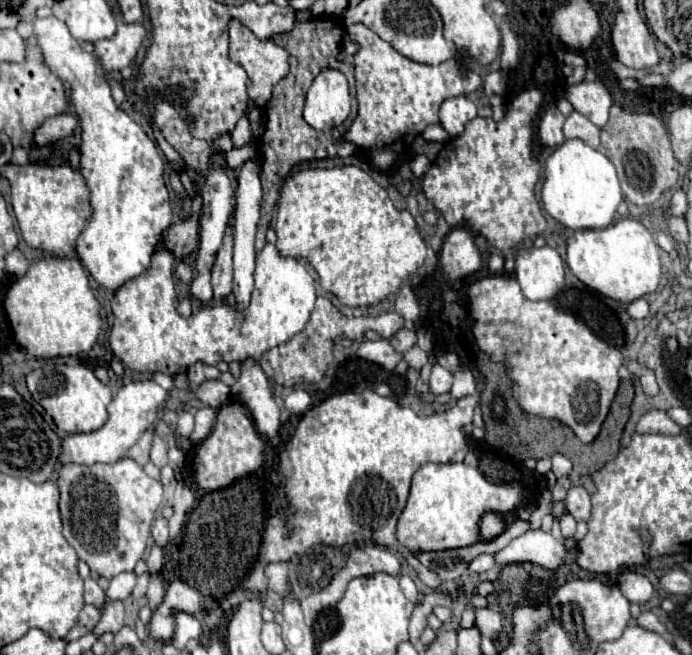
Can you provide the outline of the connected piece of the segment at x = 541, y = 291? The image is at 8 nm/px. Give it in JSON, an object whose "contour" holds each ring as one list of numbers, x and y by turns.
{"contour":[[547,245,521,249,515,257,515,279,527,299,553,299,565,281,563,259]]}

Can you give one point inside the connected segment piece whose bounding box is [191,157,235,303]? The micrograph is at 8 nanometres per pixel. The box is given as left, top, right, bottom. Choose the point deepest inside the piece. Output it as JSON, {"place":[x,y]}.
{"place":[218,200]}

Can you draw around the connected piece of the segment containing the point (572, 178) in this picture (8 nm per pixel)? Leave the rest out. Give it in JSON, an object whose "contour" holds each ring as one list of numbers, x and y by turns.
{"contour":[[573,137,559,145,545,161,545,181,541,187,543,209,569,229,603,229,613,223,619,201,623,195,619,193,619,179,613,163,589,147,581,139]]}

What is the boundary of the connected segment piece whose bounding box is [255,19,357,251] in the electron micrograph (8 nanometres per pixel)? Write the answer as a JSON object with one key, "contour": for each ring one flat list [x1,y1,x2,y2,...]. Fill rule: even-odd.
{"contour":[[325,19,325,21,295,21,295,25,293,25,291,31,273,35,273,41,289,53,291,71,289,71,289,75,285,79,281,79,273,87,273,97,271,97,271,101,263,109,267,121,265,121,265,133,261,137,261,155,263,155,263,165,261,165,263,207,261,207,261,219,259,219,257,237,255,237,255,249,257,251,261,251,263,245,265,245,265,231,269,227,269,223,271,223,271,215,273,215,273,207,275,207,277,197,279,197,279,189,281,189,281,183,283,183,285,175,291,171,291,167,297,165,297,163,303,163,303,161,313,161,313,159,349,157,351,153,357,151,357,147,351,145,351,143,335,141,335,139,339,139,343,135,341,131,347,129,357,116,357,101,355,97,352,99,351,112,347,121,345,121,345,125,339,127,339,129,335,129,335,131,331,131,331,133,327,133,327,137,323,137,313,127,309,127,305,123,305,119,303,119,305,95,307,95,313,79,321,71,325,71,325,69,339,69,347,77,350,94,356,94,354,66,337,61,341,39,343,39,343,27,341,27,341,23,337,25,331,19]]}

